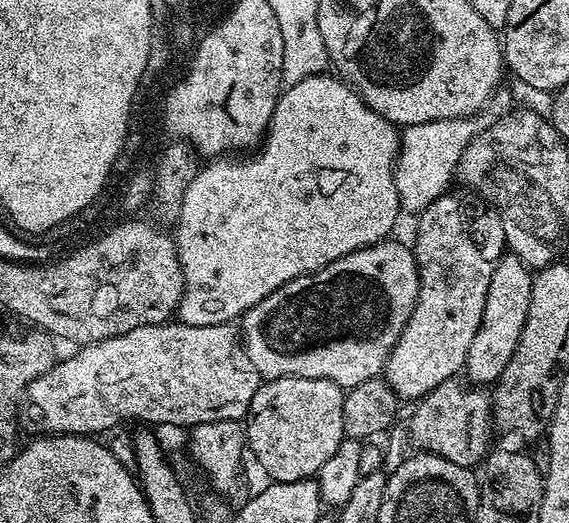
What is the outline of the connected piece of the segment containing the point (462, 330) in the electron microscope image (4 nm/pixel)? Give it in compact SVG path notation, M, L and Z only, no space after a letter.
M444 195L429 203L417 217L419 226L413 240L419 272L417 303L381 372L387 386L401 399L424 397L433 387L464 372L469 343L473 343L473 335L481 327L485 295L489 295L492 262L487 262L479 250L467 226L462 203L451 196Z

